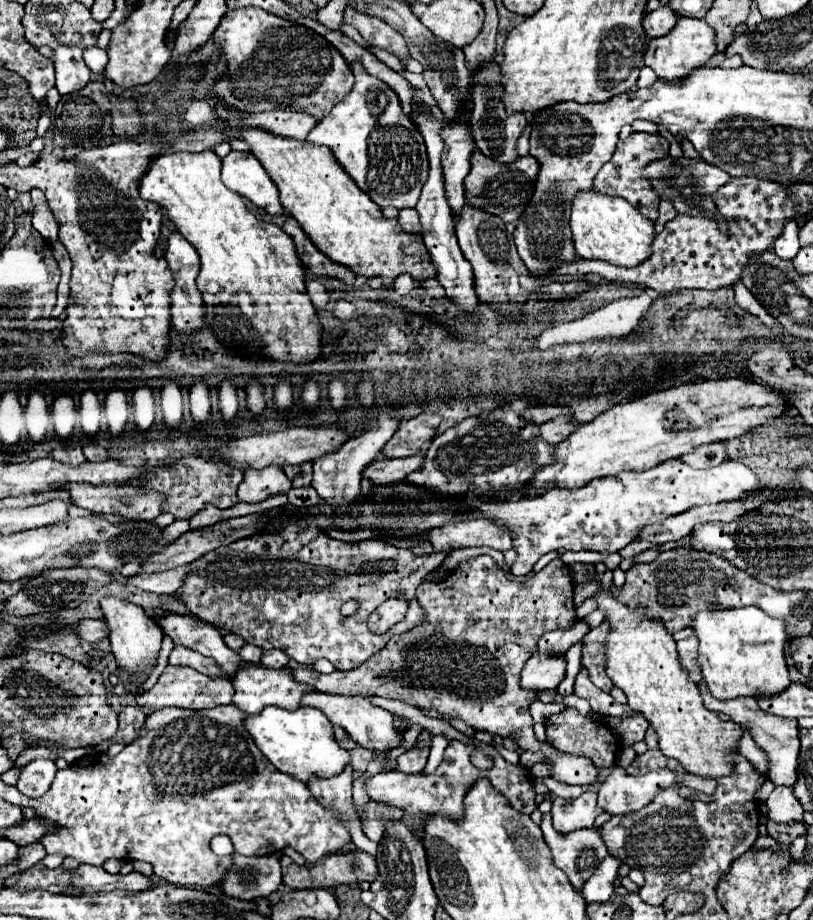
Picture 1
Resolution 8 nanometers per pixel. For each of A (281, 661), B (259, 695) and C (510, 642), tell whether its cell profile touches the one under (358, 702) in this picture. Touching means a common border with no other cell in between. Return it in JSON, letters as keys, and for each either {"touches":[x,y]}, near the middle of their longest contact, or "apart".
{"A":"apart","B":{"touches":[304,695]},"C":{"touches":[339,694]}}

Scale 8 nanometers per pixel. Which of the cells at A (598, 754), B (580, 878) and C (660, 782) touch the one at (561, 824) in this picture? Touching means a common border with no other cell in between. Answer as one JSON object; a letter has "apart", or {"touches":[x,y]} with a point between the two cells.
{"A":"apart","B":{"touches":[568,832]},"C":{"touches":[597,803]}}

